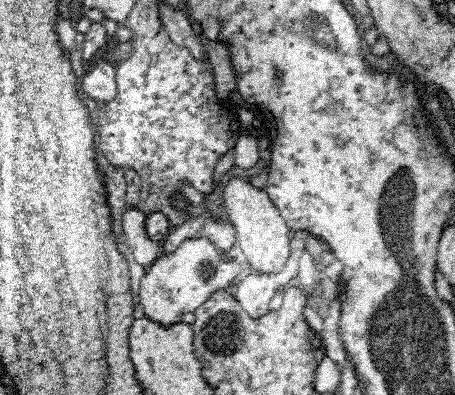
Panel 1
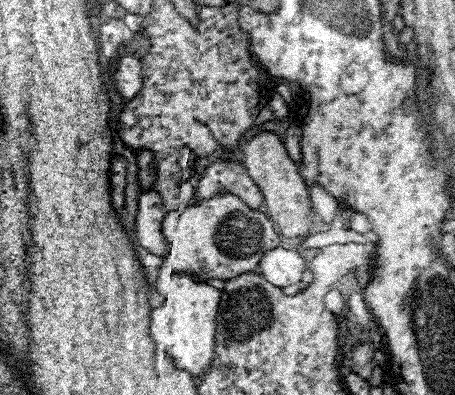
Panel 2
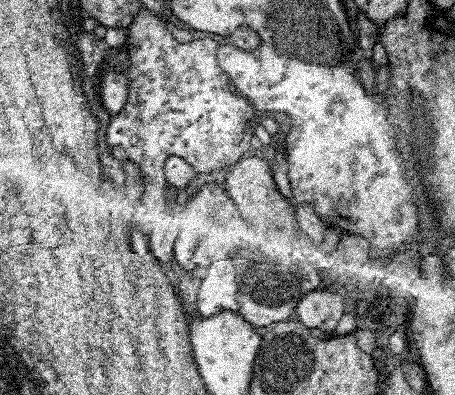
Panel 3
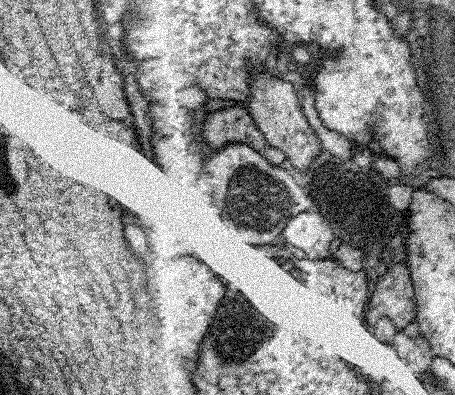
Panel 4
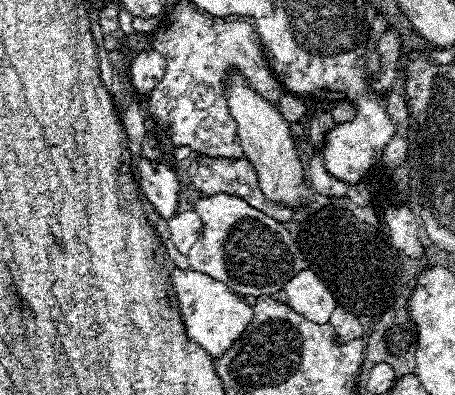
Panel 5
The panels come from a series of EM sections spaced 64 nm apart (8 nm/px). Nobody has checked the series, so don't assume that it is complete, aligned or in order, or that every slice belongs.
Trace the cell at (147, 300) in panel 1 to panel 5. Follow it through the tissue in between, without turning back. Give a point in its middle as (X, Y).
(247, 249)

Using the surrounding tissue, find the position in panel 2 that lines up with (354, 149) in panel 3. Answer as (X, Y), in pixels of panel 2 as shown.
(368, 122)

